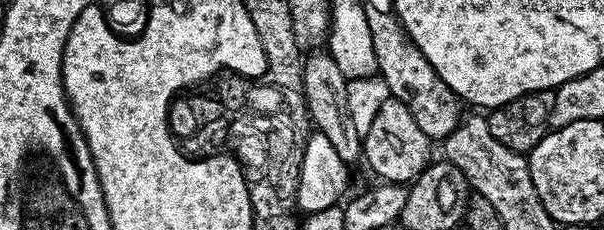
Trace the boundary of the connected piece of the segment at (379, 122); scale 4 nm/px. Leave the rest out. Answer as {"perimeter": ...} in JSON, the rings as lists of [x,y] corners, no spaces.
{"perimeter":[[[391,97],[379,105],[379,113],[375,113],[375,121],[371,121],[371,129],[367,129],[363,137],[363,159],[369,162],[378,180],[407,185],[430,165],[429,147],[431,141],[427,133],[419,129],[415,117],[411,117],[411,109]]]}

